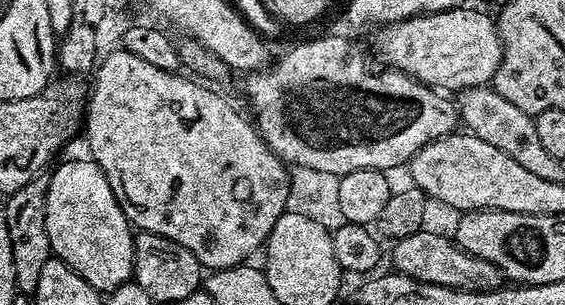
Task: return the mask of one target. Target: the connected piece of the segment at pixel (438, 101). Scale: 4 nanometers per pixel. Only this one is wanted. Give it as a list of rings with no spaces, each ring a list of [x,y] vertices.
[[[323,36],[320,40],[307,40],[304,44],[299,44],[296,48],[291,48],[279,61],[268,63],[267,67],[250,73],[243,84],[247,91],[247,100],[255,107],[253,123],[259,129],[259,135],[263,141],[273,149],[279,159],[288,166],[309,166],[309,170],[325,170],[325,174],[334,176],[344,176],[353,170],[365,170],[366,168],[378,168],[380,170],[392,170],[398,164],[406,165],[417,153],[429,142],[439,140],[442,136],[452,135],[460,123],[459,114],[454,103],[446,100],[446,95],[440,94],[436,89],[429,88],[425,84],[414,80],[412,76],[406,76],[403,72],[394,70],[379,70],[383,72],[370,72],[367,64],[363,61],[363,56],[359,53],[359,48],[351,40],[346,40],[343,36]]]

